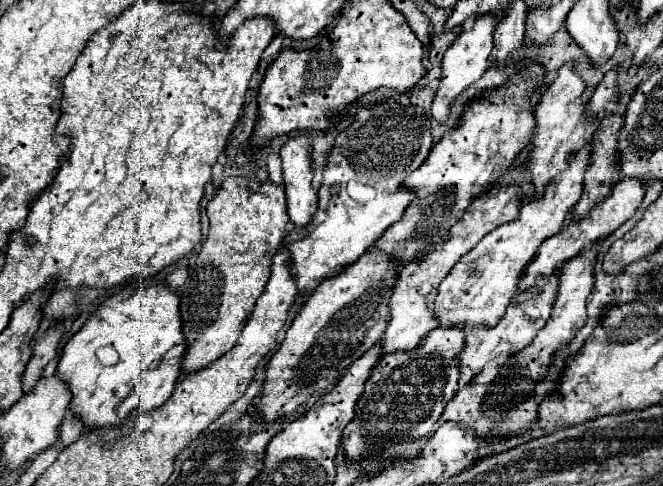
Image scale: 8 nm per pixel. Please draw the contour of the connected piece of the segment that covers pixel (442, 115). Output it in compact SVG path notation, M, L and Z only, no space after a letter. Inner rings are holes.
M483 15L473 23L471 29L463 31L453 41L453 45L445 51L443 63L441 63L441 69L443 69L441 83L439 83L439 89L437 89L433 105L431 105L431 115L437 123L445 123L449 119L453 101L489 69L489 57L491 57L491 49L493 49L493 27L495 27L495 19L491 15L489 17Z

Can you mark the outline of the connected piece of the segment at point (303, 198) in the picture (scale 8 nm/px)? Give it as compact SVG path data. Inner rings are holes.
M307 135L289 139L281 149L281 161L283 161L283 181L285 181L285 193L287 193L287 211L295 227L307 227L317 211L317 193L313 191L313 173L311 173L311 139Z

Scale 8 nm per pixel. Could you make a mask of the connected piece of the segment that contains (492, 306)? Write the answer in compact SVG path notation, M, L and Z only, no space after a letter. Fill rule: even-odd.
M587 143L581 151L577 151L577 159L569 163L569 171L563 171L561 175L557 175L557 179L553 179L553 183L549 183L549 191L545 191L545 197L521 205L521 215L515 221L505 223L485 235L477 243L477 247L473 247L457 261L457 265L441 281L435 299L435 317L441 327L447 329L457 325L471 325L491 329L499 323L513 299L513 291L517 289L521 271L525 271L525 267L533 261L537 247L547 237L559 233L565 227L573 203L577 203L577 199L581 197L583 171L591 161L589 153L591 145Z

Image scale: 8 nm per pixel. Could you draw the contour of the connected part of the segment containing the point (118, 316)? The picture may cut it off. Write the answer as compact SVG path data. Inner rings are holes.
M153 285L153 287L145 287L145 289L133 289L133 287L125 287L121 291L117 291L113 297L109 297L101 307L97 307L97 311L87 319L87 323L81 327L79 333L75 333L67 345L63 347L63 353L59 357L59 365L57 365L57 375L59 379L65 379L69 391L73 393L71 399L71 413L73 417L77 417L85 429L101 429L101 427L117 427L123 425L135 409L141 411L153 411L155 407L161 407L173 393L175 383L181 375L181 351L185 351L185 339L181 339L181 315L179 315L179 295L175 291L171 291L167 285Z

